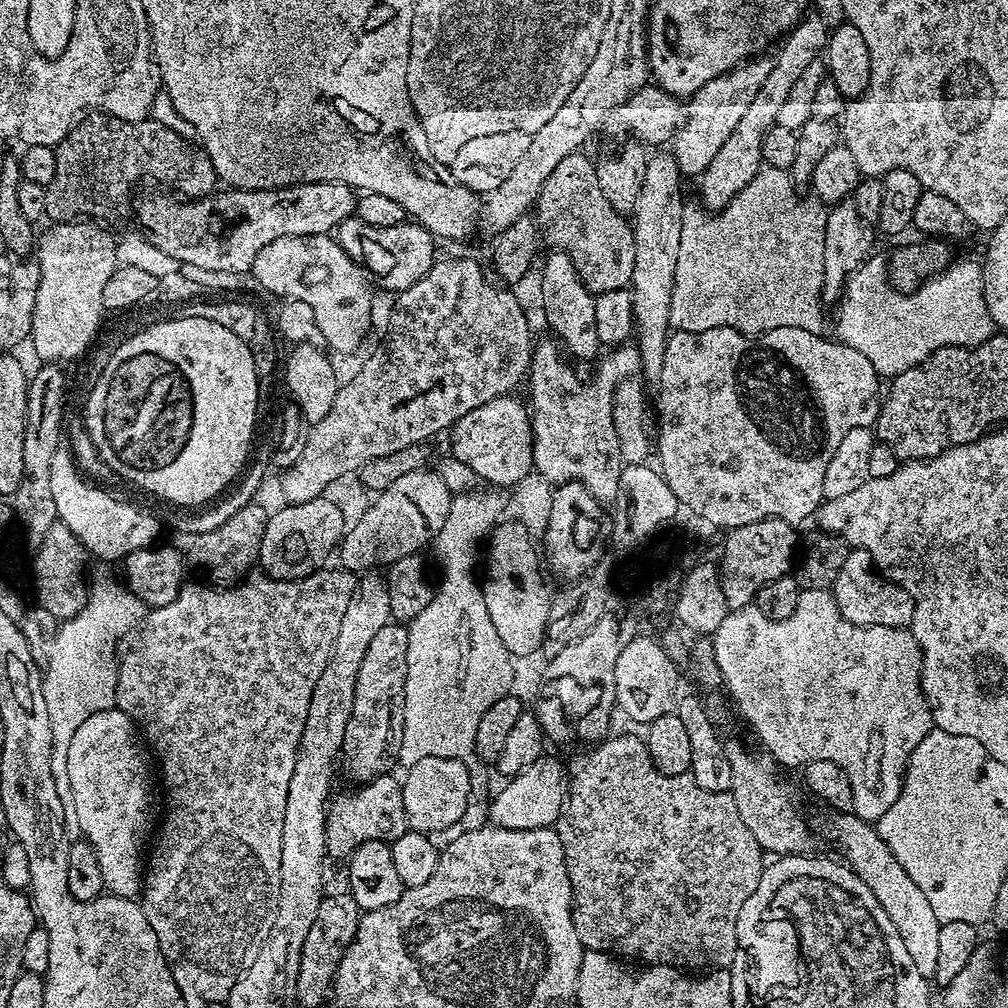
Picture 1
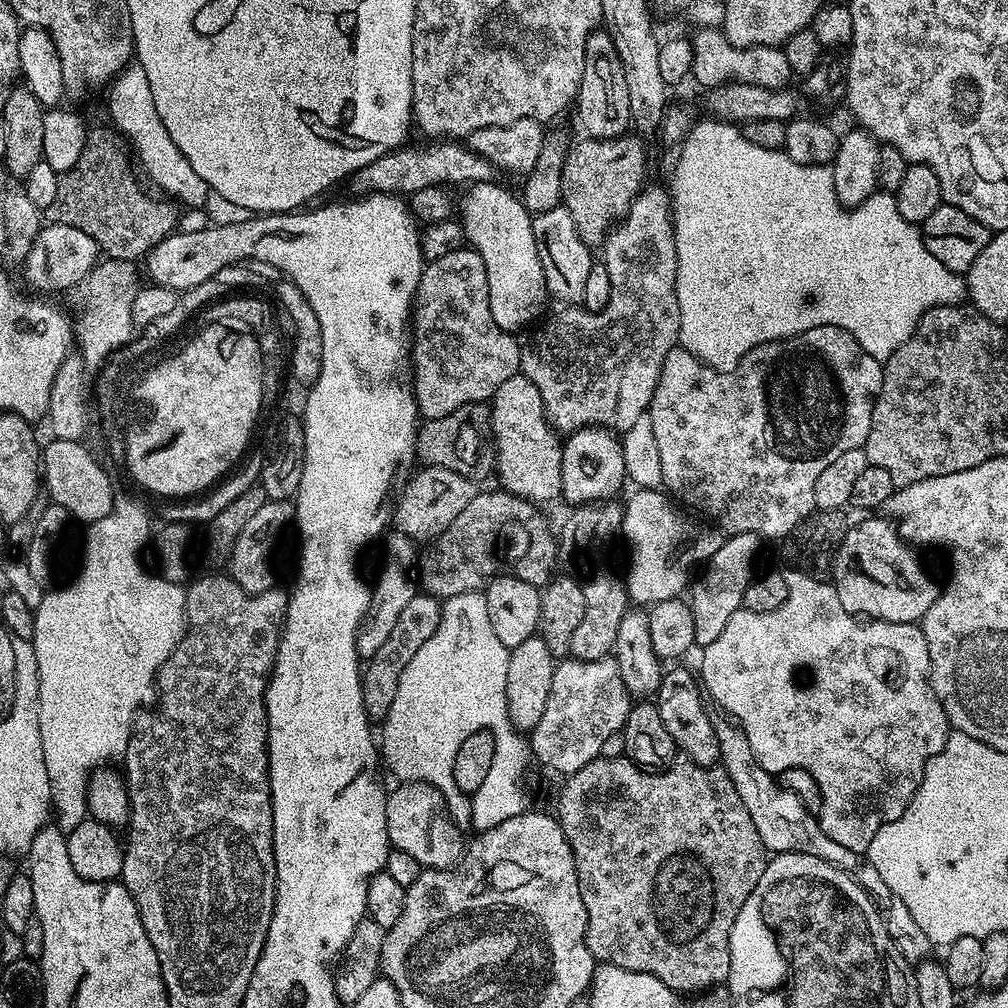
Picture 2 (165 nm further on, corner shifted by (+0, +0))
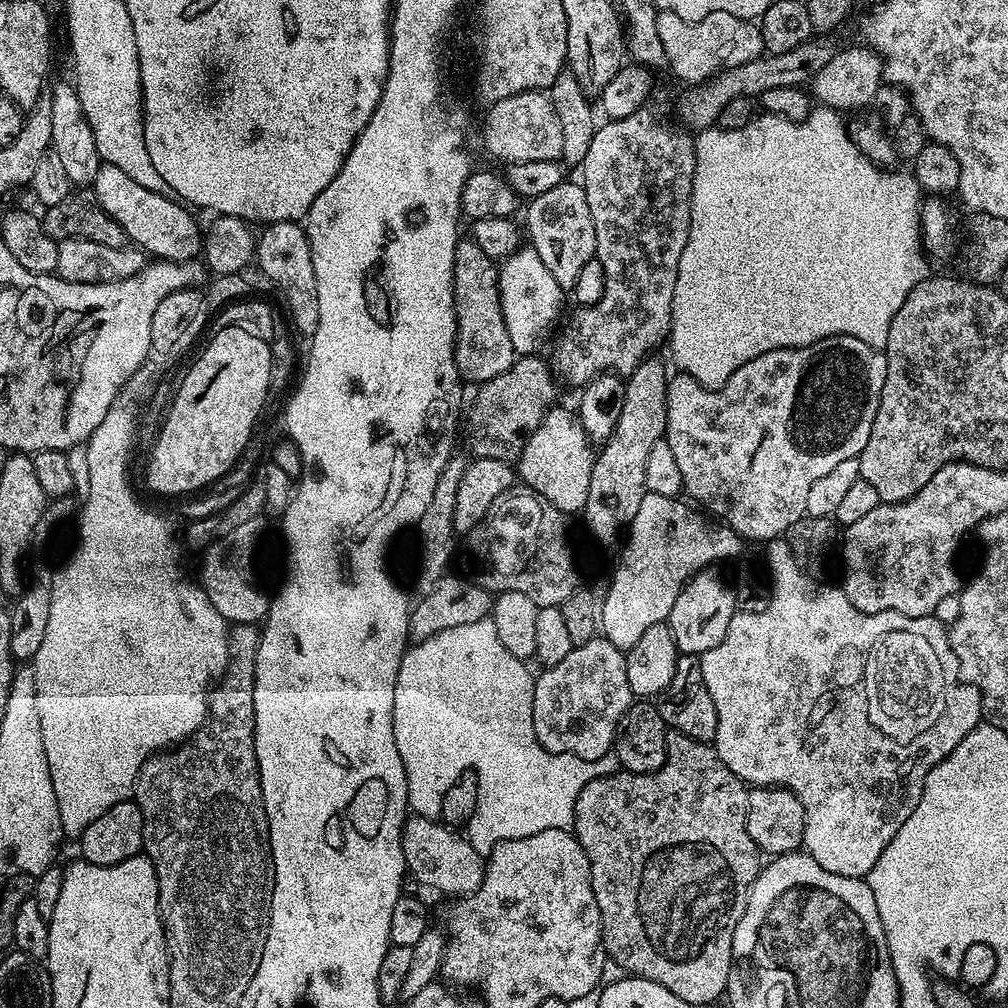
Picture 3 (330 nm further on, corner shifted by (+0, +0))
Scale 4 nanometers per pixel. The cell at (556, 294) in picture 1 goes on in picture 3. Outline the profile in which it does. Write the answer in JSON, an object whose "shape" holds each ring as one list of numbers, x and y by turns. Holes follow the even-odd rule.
{"shape":[[565,182,554,186,554,190,549,190,547,194,538,194,538,198,527,201,528,207,528,228,526,224,526,236,530,239,530,246,546,262,546,270,554,274,558,286,565,290,571,290,574,282,578,282,578,273,582,271,582,266,586,262,593,260,596,254,596,227,594,218,590,218,590,206,586,206,586,194,579,183,571,184]]}

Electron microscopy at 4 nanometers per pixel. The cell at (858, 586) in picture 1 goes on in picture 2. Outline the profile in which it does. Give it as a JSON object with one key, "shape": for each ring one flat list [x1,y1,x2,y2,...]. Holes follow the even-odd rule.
{"shape":[[883,519,864,520,845,531,844,540,832,560,830,583,838,594,838,602,842,602,842,606,852,616,885,620,891,624,915,624,923,621,930,606,934,606,938,595,938,580,936,584,935,578,924,569,923,562,916,557,917,549,900,535,897,525,891,519]]}

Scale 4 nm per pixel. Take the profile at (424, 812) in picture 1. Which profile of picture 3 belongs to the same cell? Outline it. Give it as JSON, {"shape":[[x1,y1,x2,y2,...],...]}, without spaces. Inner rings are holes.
{"shape":[[409,815,404,822,402,850,407,871,412,873,425,889,445,892,451,898,463,898,482,886,486,867,485,857,474,850,474,846,459,831,439,819,427,820,424,816]]}

